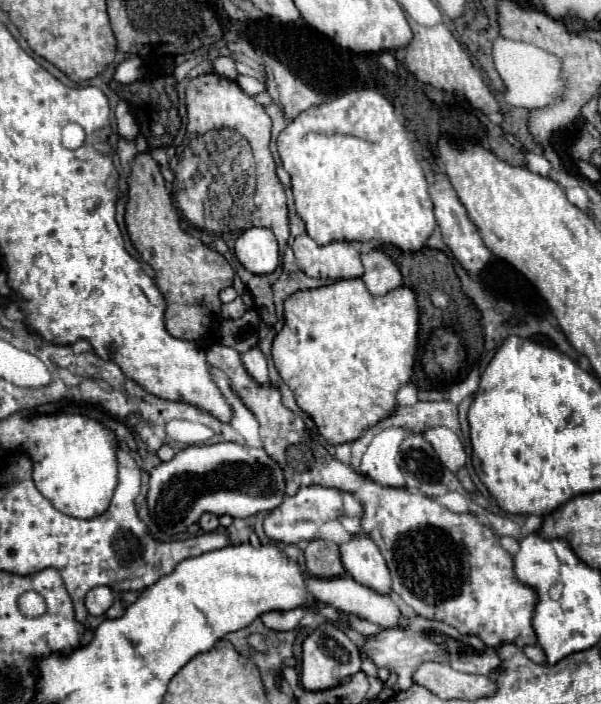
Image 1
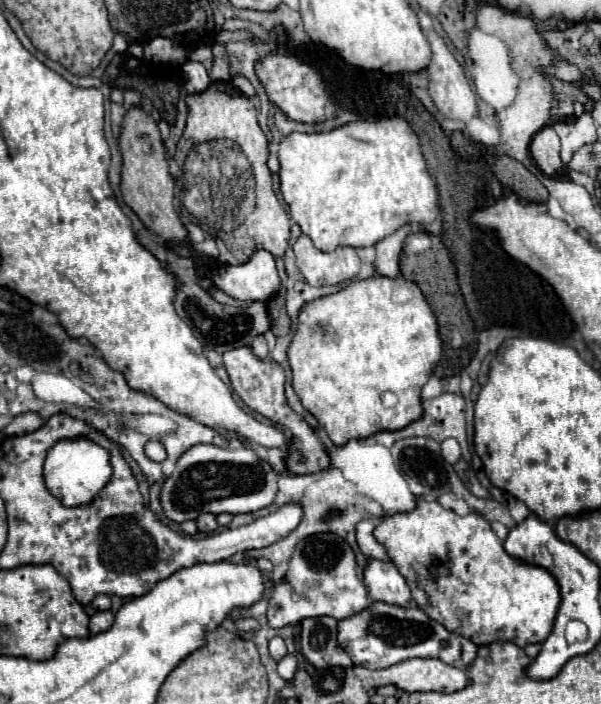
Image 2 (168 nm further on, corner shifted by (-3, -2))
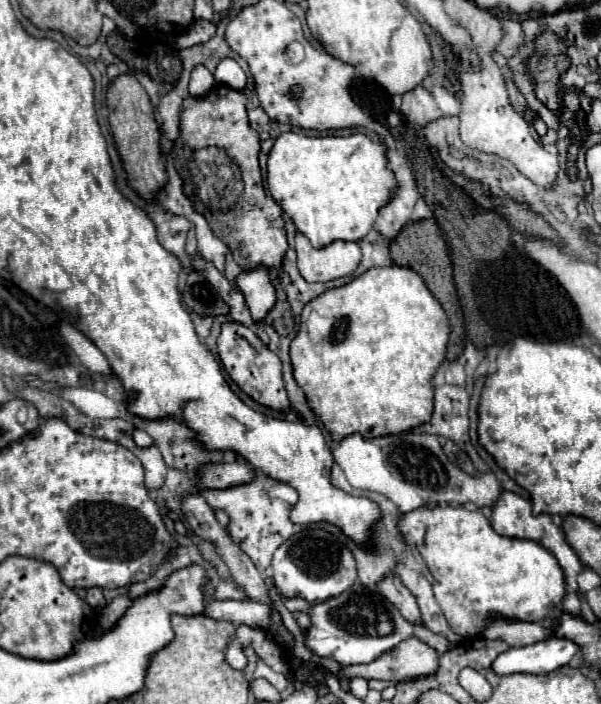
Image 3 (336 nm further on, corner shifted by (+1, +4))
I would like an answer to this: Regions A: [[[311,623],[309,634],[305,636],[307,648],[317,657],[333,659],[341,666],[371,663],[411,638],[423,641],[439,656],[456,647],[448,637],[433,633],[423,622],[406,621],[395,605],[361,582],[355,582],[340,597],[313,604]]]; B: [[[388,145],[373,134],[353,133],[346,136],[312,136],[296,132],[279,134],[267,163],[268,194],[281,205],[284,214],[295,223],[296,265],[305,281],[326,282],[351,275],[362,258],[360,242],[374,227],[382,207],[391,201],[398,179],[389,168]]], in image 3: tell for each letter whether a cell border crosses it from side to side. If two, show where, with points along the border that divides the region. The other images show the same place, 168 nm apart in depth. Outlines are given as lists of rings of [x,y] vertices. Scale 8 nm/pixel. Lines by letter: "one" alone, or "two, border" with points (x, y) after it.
A: one
B: two, border (297, 232), (302, 232), (316, 248), (320, 248), (333, 240), (359, 242)

